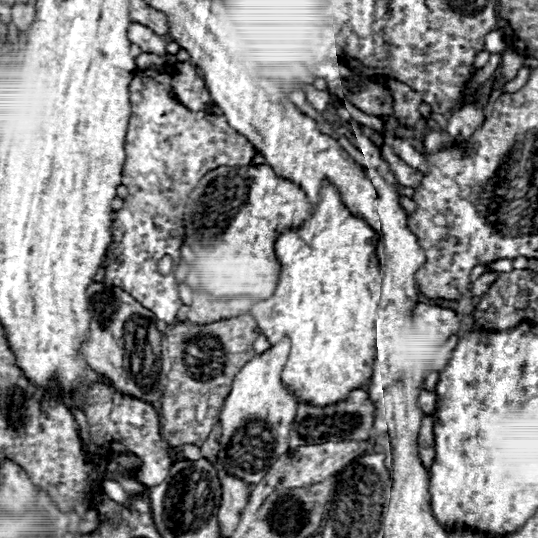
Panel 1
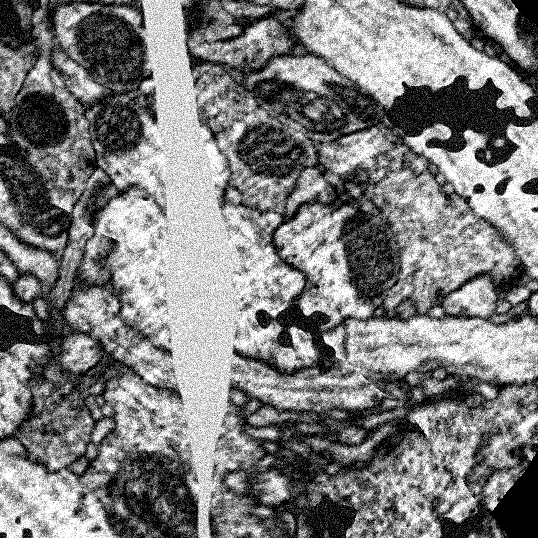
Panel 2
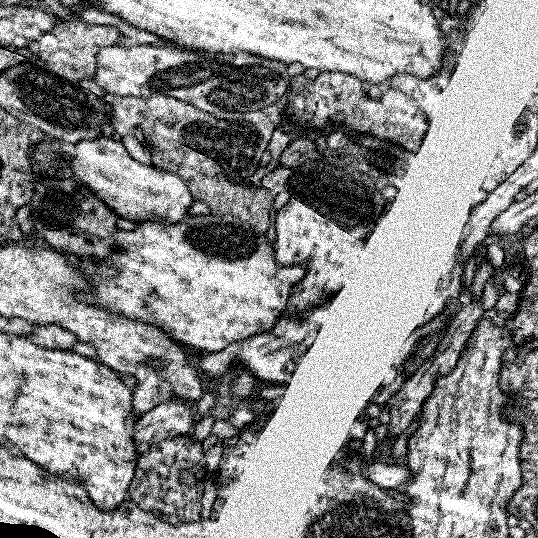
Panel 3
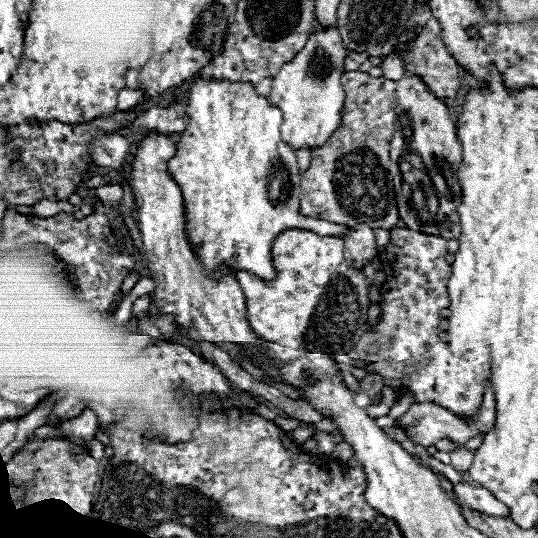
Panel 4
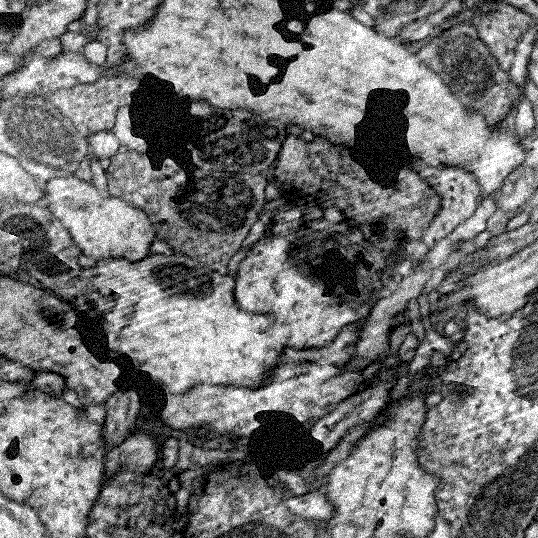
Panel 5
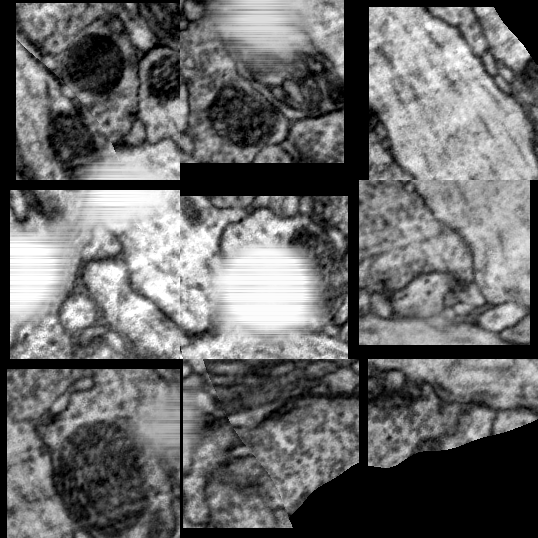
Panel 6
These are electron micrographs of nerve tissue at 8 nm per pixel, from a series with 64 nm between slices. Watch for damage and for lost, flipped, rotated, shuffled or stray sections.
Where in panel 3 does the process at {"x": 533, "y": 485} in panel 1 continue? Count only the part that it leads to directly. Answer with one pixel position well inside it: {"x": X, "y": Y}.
{"x": 71, "y": 417}

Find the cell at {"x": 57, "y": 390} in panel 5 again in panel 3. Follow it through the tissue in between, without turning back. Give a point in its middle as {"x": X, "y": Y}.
{"x": 54, "y": 338}

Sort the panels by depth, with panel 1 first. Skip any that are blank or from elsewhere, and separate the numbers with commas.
1, 2, 6, 4, 5, 3

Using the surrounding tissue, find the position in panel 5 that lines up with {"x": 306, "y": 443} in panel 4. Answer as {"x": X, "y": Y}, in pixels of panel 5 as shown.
{"x": 435, "y": 365}

